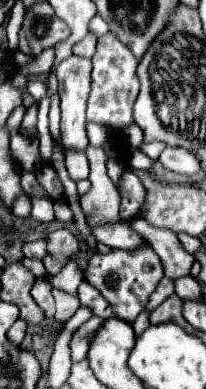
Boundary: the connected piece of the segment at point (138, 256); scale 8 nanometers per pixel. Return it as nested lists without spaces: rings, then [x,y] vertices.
[[[144,245],[142,249],[124,251],[124,249],[112,249],[110,253],[94,253],[88,263],[86,281],[96,287],[102,297],[110,303],[116,317],[132,323],[144,309],[150,299],[150,295],[156,291],[158,281],[162,279],[162,263],[154,249],[150,245]]]

